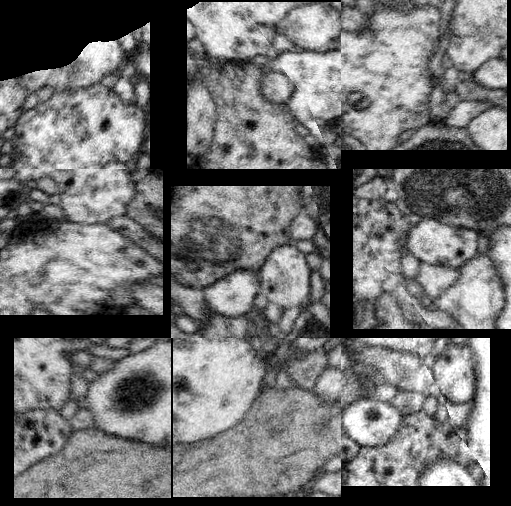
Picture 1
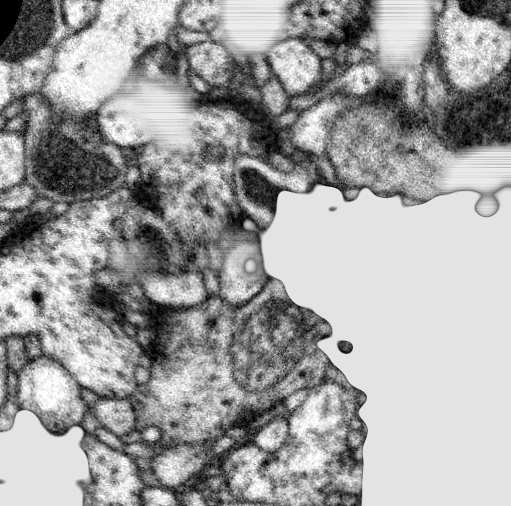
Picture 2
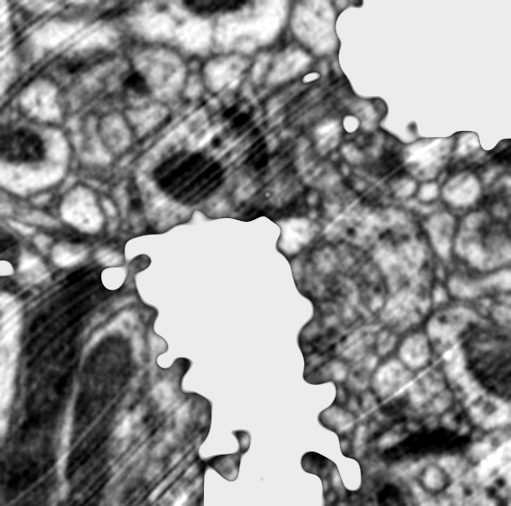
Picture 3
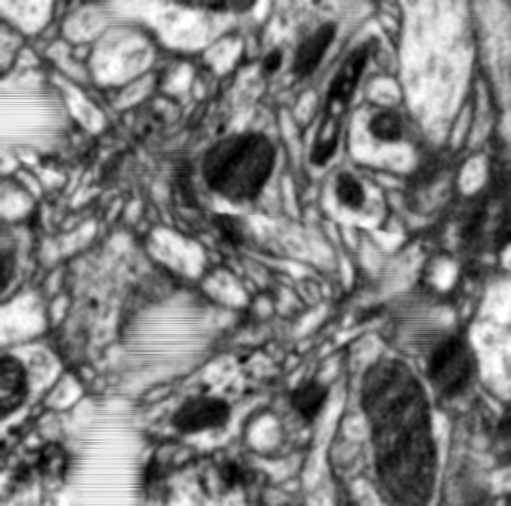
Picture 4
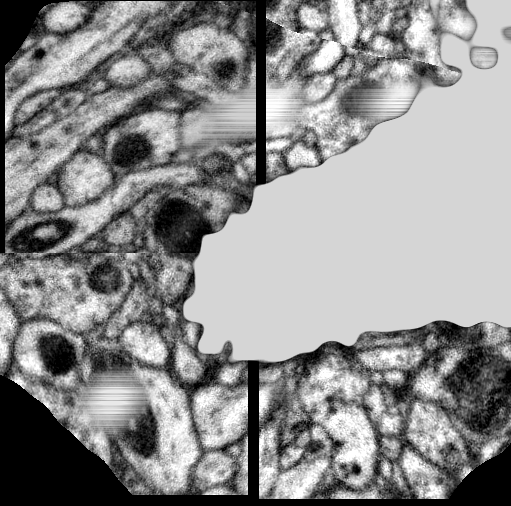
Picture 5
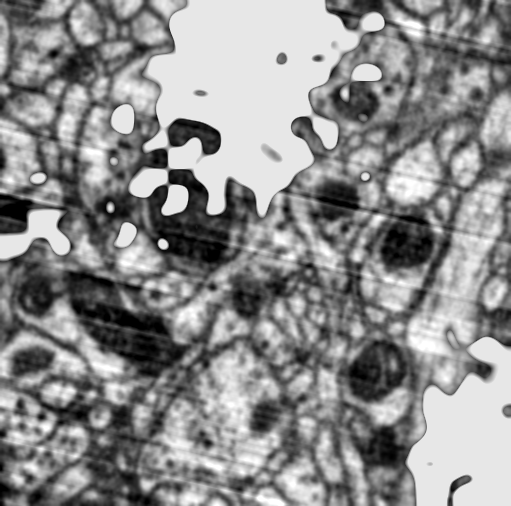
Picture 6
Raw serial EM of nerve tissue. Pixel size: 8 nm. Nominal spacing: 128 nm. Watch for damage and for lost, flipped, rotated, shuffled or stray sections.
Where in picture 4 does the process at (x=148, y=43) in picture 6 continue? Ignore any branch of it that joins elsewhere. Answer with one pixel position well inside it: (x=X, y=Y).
(x=84, y=24)

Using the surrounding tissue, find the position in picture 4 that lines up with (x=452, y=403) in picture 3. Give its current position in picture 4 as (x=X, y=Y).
(x=22, y=435)

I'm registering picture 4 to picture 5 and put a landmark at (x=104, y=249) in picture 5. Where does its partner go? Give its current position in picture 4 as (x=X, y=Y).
(x=306, y=76)

